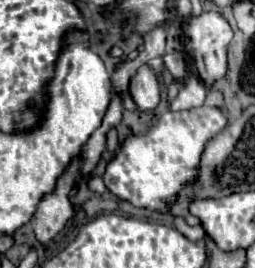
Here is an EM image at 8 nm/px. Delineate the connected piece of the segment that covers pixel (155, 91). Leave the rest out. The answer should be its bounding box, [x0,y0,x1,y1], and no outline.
[128,65,160,109]

